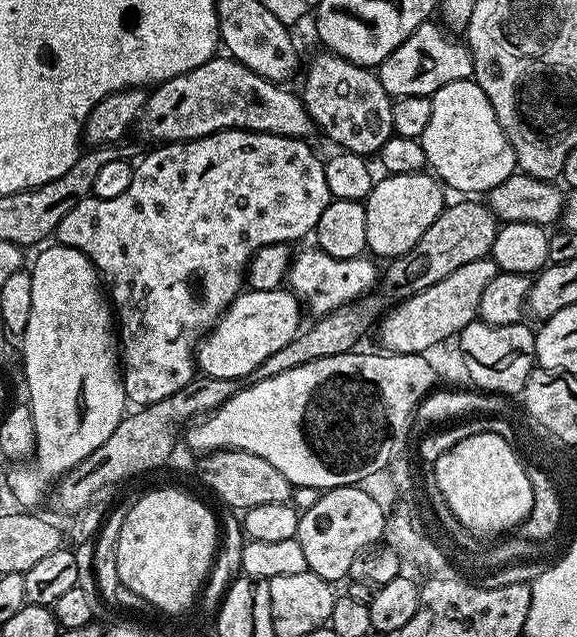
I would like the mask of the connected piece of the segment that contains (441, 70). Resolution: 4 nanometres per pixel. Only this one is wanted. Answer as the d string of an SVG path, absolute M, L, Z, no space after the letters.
M428 19L416 27L416 31L412 31L412 35L377 66L378 79L392 98L430 97L448 83L473 78L474 55L470 52L470 46L461 40L449 41L445 33L447 30L438 25L433 25L433 20Z

